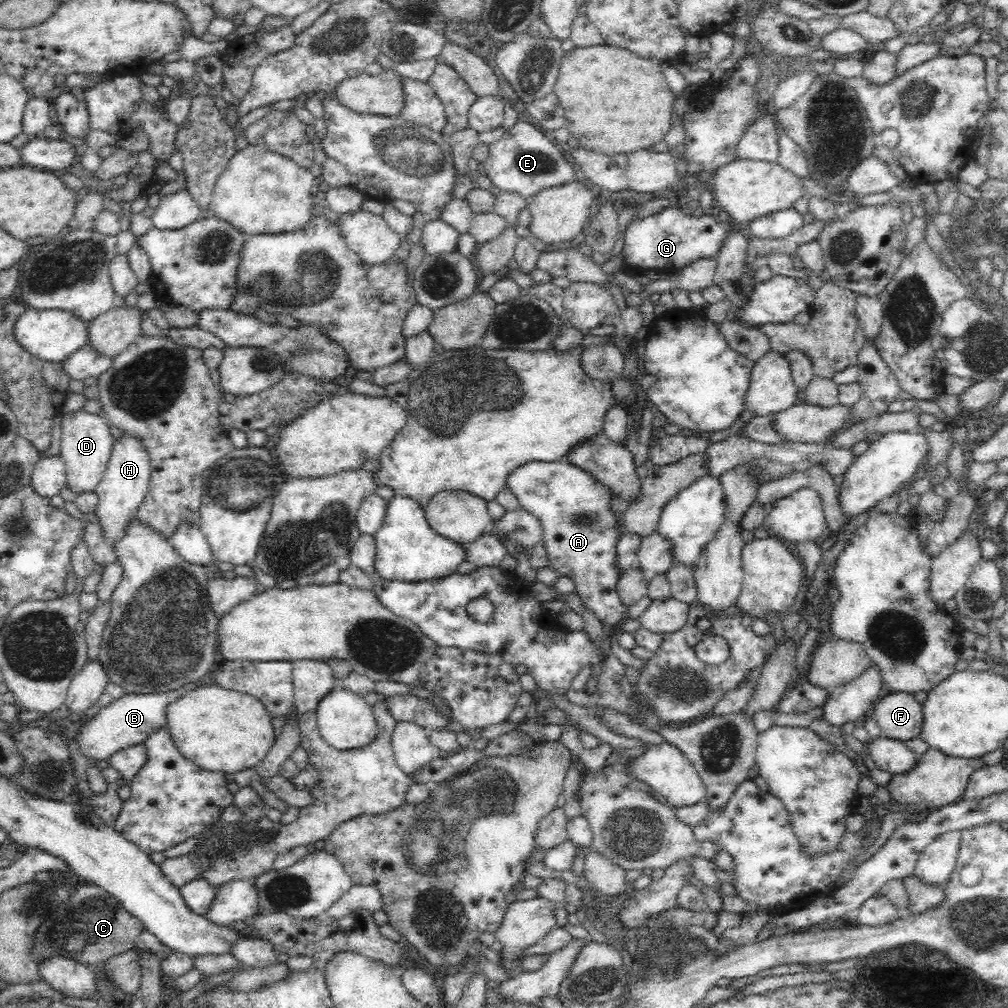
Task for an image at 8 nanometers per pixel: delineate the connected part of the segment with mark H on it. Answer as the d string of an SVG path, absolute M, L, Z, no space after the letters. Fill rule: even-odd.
M124 431L121 433L120 438L116 438L113 442L110 460L95 490L98 504L94 513L99 518L105 541L110 546L124 536L126 527L137 516L150 482L150 457L146 447L134 435L128 435Z

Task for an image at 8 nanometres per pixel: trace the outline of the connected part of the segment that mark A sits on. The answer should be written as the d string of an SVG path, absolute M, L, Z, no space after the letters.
M566 458L560 461L532 461L518 466L506 479L506 486L518 499L519 506L530 514L538 517L542 523L542 546L548 551L548 567L558 571L558 578L571 576L575 582L574 591L578 593L584 607L601 620L604 628L611 633L617 633L619 626L624 624L628 616L625 604L619 600L616 583L622 570L617 567L615 550L618 537L622 533L619 526L619 514L614 515L610 509L613 491L592 476L589 472L574 466Z

